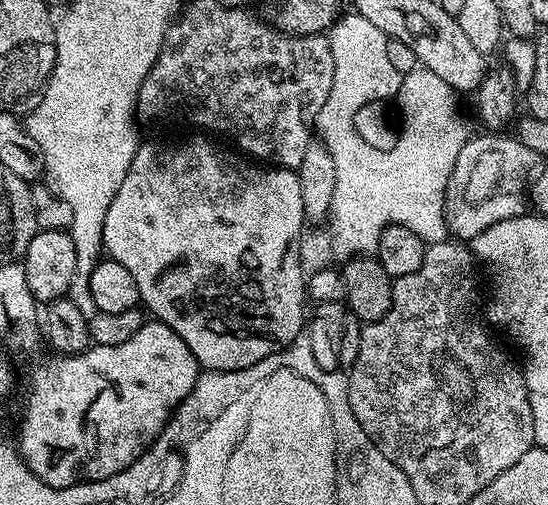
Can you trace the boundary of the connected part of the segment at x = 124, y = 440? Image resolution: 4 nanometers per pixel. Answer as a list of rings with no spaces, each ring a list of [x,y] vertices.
[[[157,321],[143,322],[142,327],[135,333],[129,341],[124,341],[124,345],[104,345],[103,347],[97,345],[91,345],[87,351],[81,351],[79,355],[59,355],[57,353],[47,354],[47,359],[42,359],[39,363],[34,363],[30,367],[30,392],[26,395],[26,412],[22,415],[22,424],[18,427],[18,443],[16,442],[16,450],[21,455],[24,462],[30,465],[30,468],[42,481],[53,487],[70,487],[73,483],[80,483],[83,481],[89,481],[92,479],[107,479],[112,477],[116,473],[120,473],[124,469],[128,469],[128,465],[132,465],[135,461],[146,452],[146,448],[151,446],[157,440],[158,435],[165,429],[166,423],[170,420],[170,416],[174,414],[176,408],[182,404],[184,397],[188,397],[188,393],[192,393],[192,385],[196,385],[198,376],[200,374],[200,368],[196,357],[192,357],[192,349],[188,349],[188,345],[184,345],[184,341],[180,341],[180,337],[176,337],[176,333],[168,325]]]

